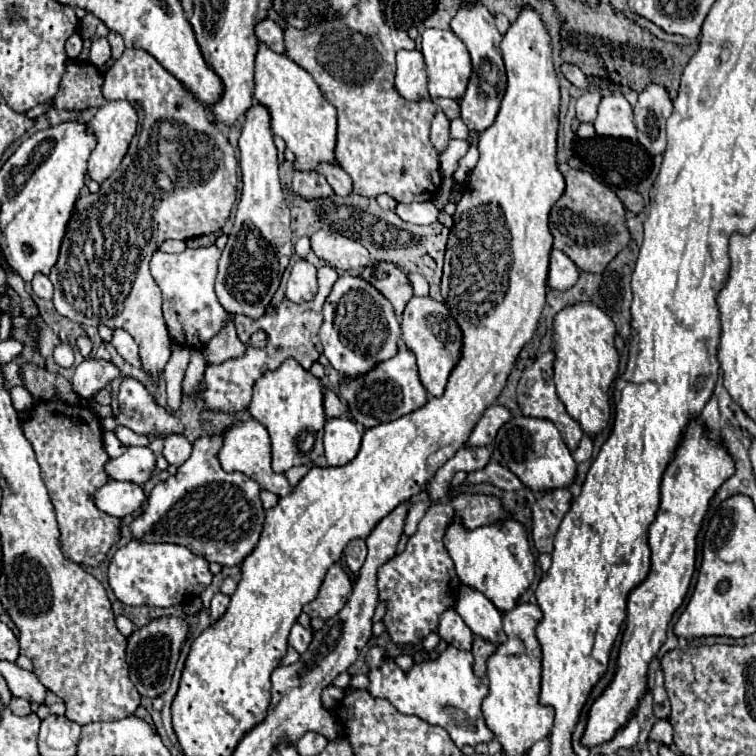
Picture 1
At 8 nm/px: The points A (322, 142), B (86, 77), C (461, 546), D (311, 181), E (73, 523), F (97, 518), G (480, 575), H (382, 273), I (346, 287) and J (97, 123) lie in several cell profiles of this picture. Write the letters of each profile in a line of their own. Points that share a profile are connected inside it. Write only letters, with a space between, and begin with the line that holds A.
A
B
C G
D
E F
H
I
J

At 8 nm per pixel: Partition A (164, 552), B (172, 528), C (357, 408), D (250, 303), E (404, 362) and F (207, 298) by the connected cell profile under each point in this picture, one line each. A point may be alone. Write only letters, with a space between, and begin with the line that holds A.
A
B
C E
D
F

